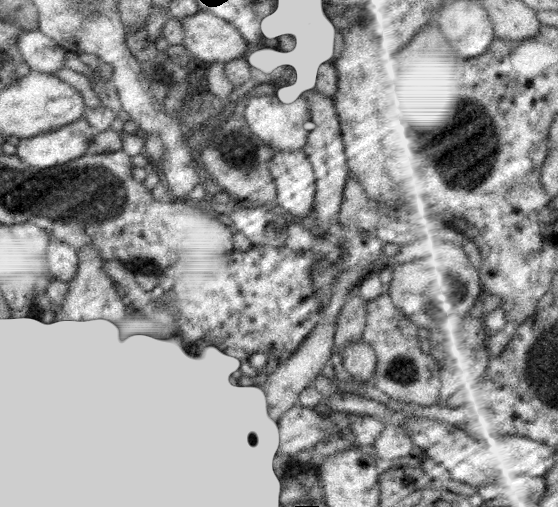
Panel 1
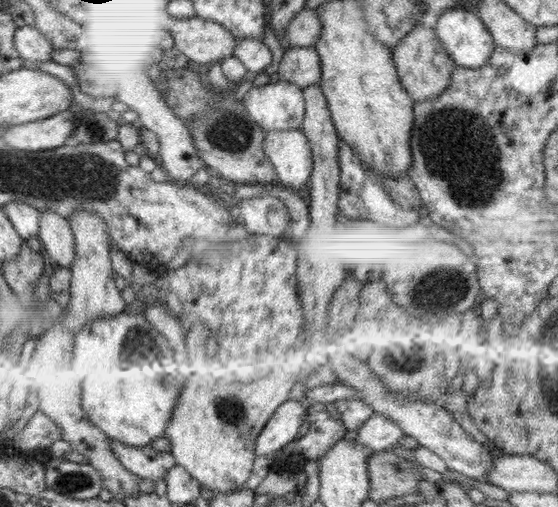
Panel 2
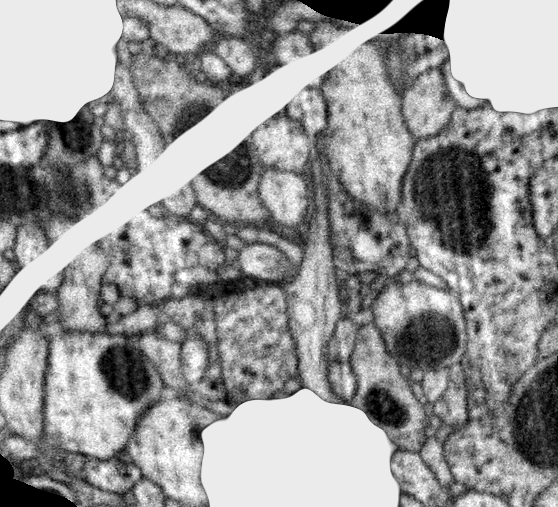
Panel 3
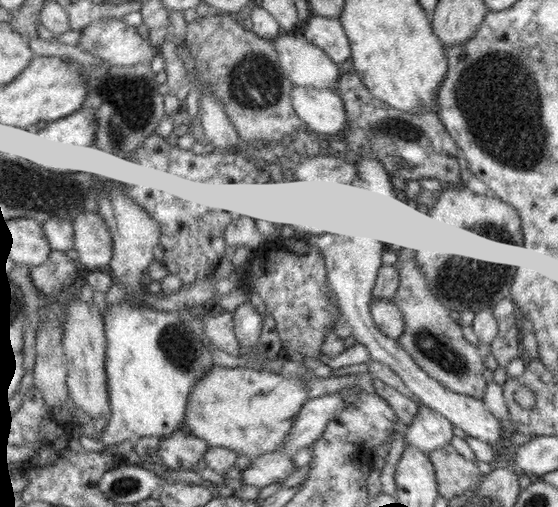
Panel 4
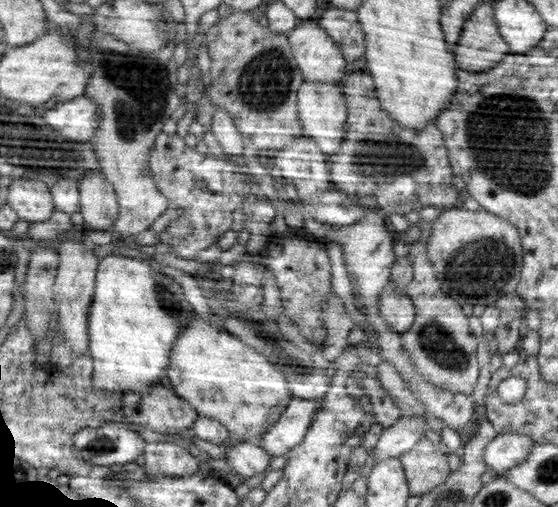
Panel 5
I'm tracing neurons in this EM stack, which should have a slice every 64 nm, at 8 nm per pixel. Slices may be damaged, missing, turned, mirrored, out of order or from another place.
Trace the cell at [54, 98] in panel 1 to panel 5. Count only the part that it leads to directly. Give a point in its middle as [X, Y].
[50, 66]

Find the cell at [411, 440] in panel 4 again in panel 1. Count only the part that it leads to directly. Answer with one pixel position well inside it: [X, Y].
[394, 443]

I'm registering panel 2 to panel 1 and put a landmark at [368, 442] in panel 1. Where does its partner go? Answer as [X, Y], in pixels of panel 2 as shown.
[359, 427]

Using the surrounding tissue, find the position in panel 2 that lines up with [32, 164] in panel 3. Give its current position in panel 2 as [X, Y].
[48, 149]

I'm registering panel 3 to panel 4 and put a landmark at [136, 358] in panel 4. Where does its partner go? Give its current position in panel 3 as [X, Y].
[74, 373]

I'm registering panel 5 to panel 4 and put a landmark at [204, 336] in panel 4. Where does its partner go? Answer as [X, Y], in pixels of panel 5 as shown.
[197, 295]

